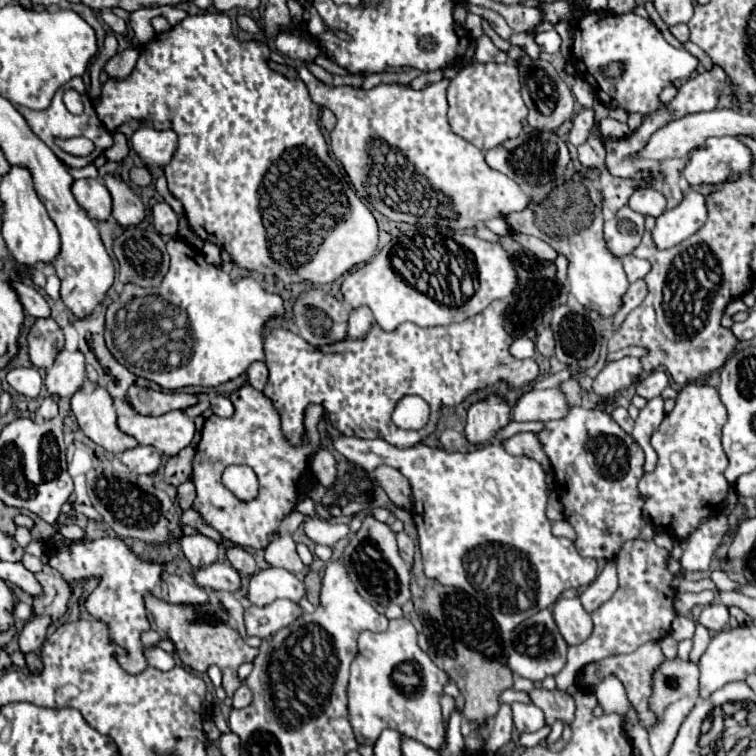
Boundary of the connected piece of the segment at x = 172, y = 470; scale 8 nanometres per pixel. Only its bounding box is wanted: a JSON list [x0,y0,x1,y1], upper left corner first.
[164,447,194,487]

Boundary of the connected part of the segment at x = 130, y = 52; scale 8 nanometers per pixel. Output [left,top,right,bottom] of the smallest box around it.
[104,47,140,81]

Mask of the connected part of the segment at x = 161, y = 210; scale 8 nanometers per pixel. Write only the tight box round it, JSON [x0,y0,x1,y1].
[152,203,178,235]

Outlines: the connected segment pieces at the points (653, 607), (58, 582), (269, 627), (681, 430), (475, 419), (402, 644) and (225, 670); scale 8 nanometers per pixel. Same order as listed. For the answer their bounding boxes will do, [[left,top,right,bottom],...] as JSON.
[[556,539,676,691],[28,541,72,623],[244,599,302,639],[638,385,728,545],[466,395,510,445],[348,617,450,751],[146,595,258,697]]

